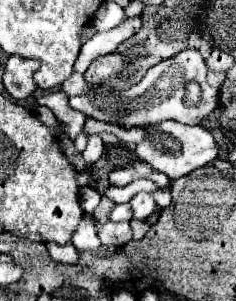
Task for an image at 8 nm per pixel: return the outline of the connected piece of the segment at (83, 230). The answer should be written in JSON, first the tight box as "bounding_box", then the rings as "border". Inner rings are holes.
{"bounding_box":[73,215,101,251],"border":[[[83,215],[81,225],[77,227],[77,231],[73,233],[73,245],[77,247],[77,251],[93,251],[101,247],[101,241],[97,237],[97,229],[95,229],[95,221],[91,215]]]}

